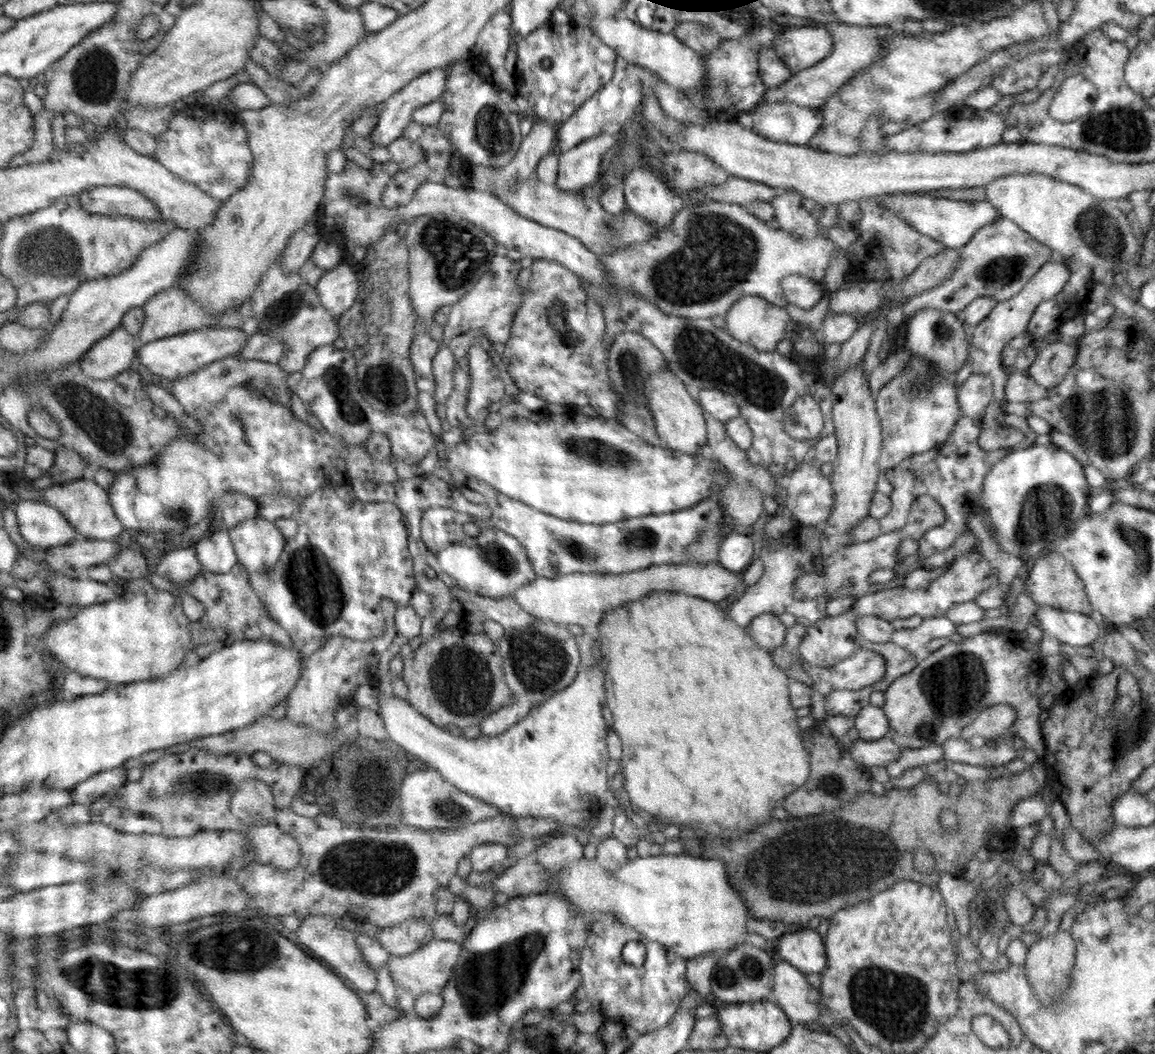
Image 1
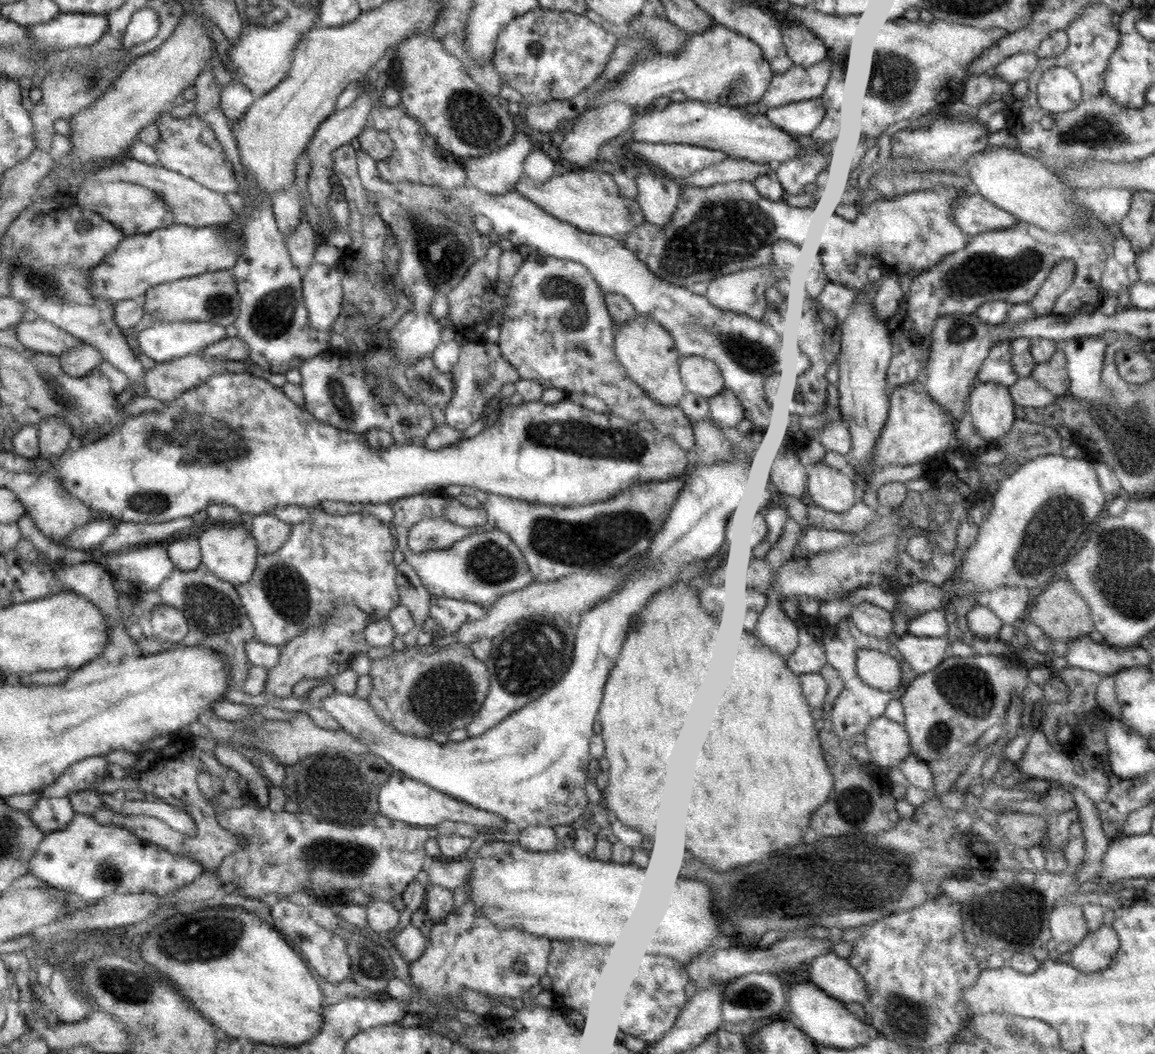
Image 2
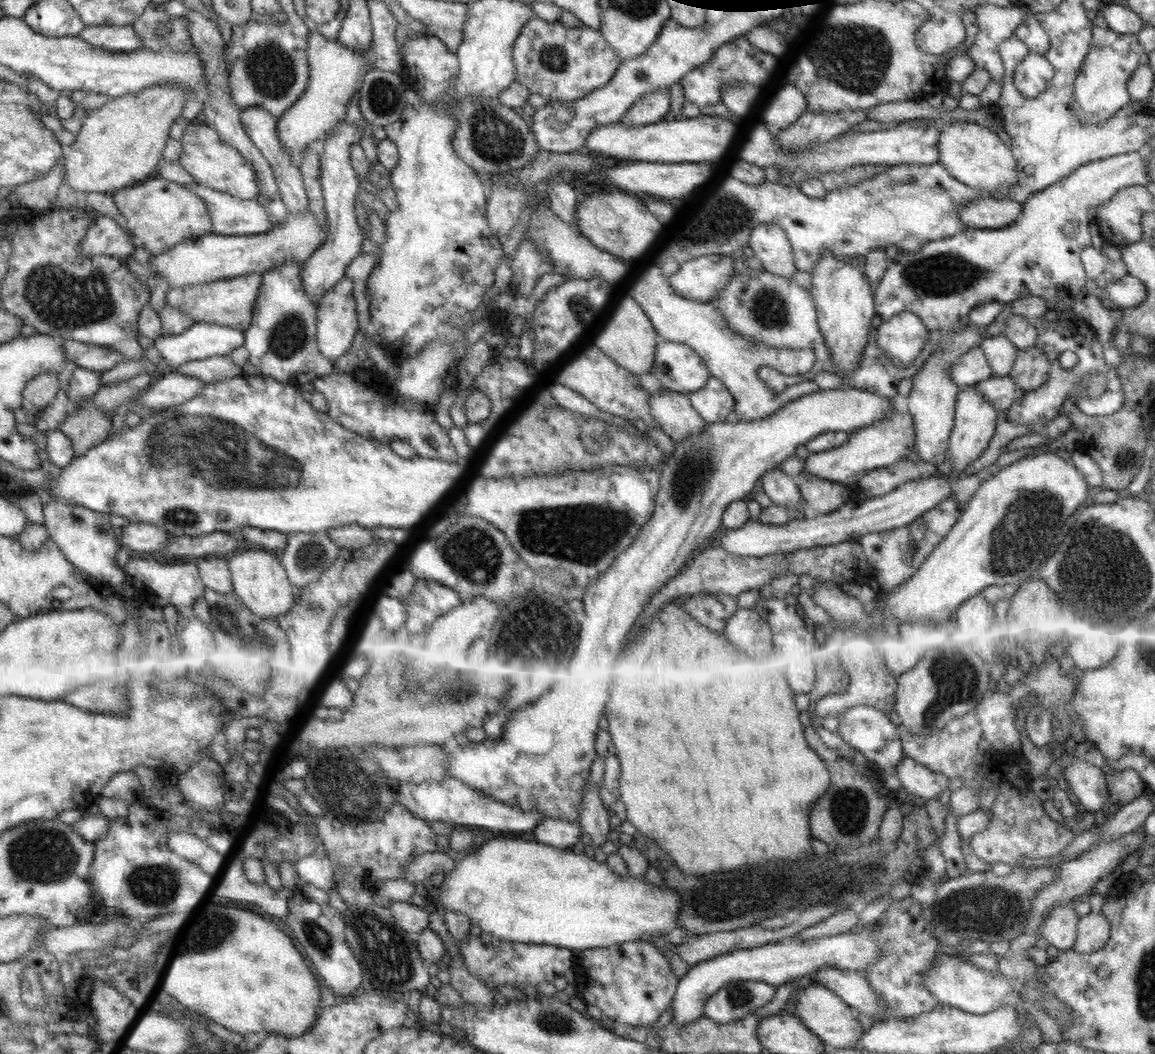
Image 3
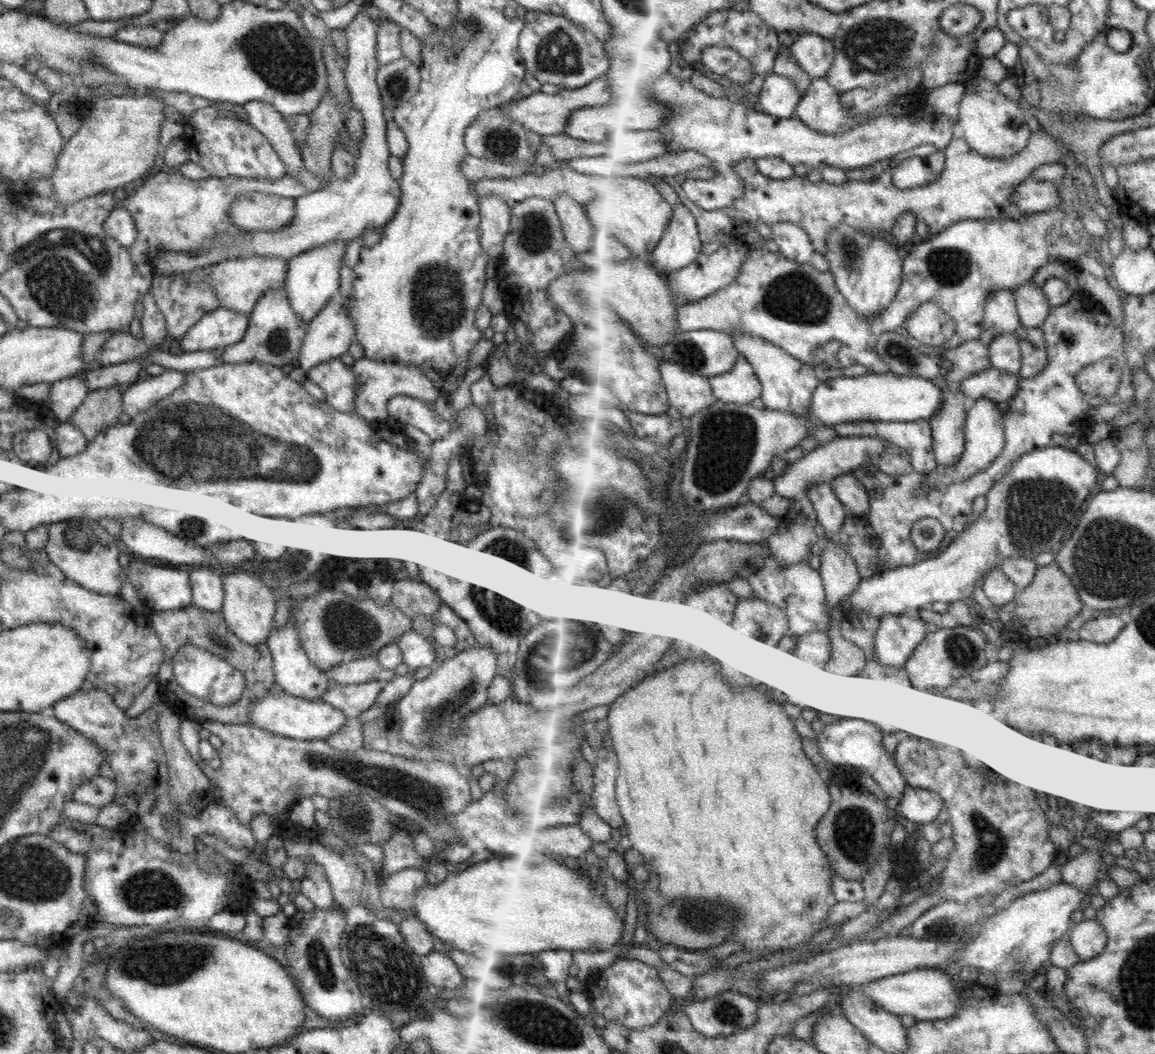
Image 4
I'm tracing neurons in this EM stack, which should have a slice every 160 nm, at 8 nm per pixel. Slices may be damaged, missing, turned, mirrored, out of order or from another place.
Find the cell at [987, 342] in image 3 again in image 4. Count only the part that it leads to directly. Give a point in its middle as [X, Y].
[1004, 352]

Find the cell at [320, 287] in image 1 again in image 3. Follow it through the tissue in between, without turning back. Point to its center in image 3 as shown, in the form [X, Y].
[337, 322]

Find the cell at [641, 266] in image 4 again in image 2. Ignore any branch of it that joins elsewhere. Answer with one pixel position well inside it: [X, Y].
[645, 350]

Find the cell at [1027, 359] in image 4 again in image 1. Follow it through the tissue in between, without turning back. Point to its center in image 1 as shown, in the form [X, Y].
[1053, 361]

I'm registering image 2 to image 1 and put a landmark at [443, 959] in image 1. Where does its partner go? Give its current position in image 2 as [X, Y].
[405, 943]

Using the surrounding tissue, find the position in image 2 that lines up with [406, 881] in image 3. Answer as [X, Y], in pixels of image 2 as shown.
[395, 883]

